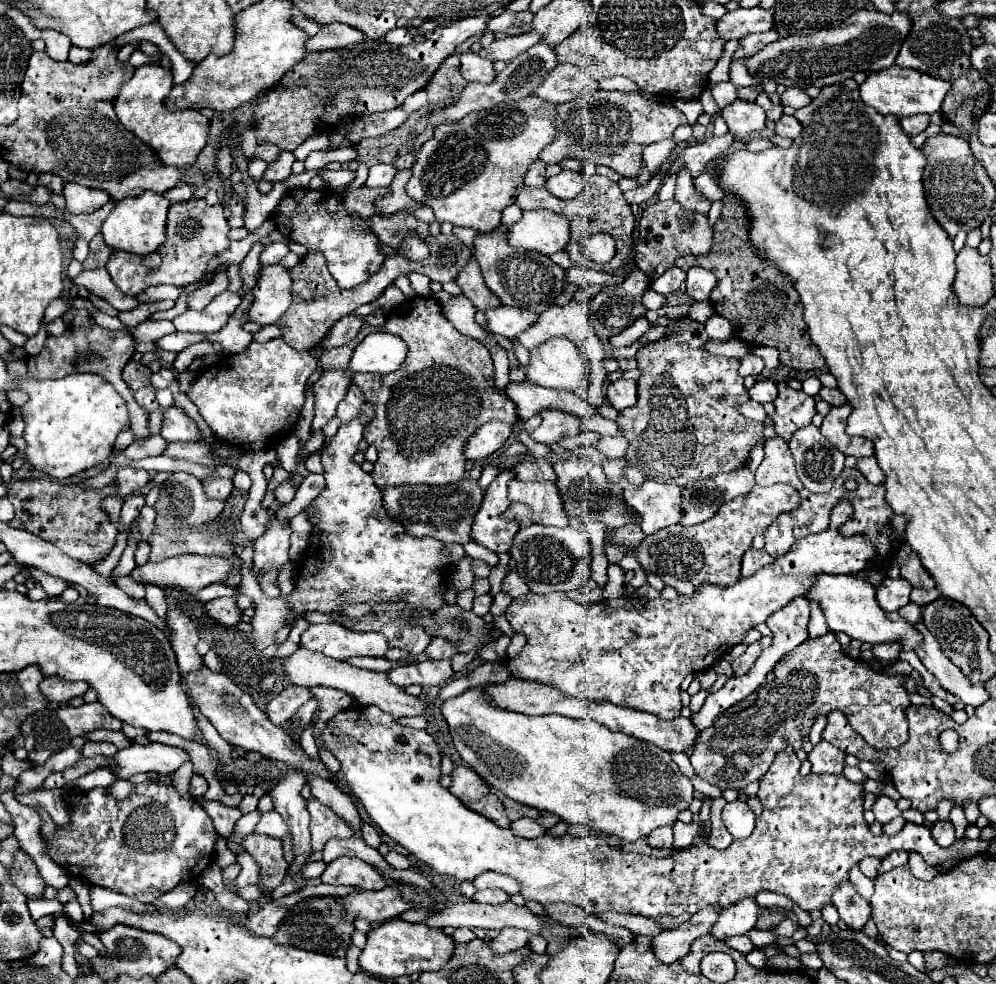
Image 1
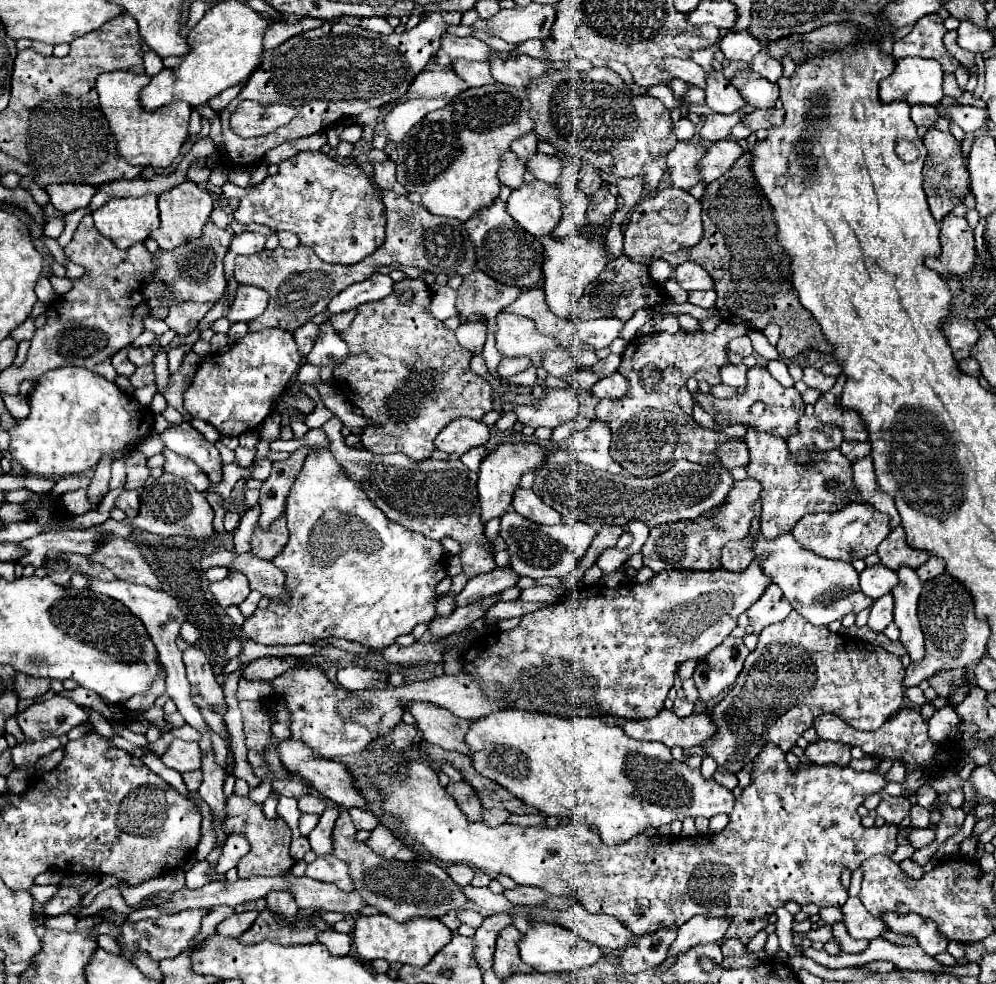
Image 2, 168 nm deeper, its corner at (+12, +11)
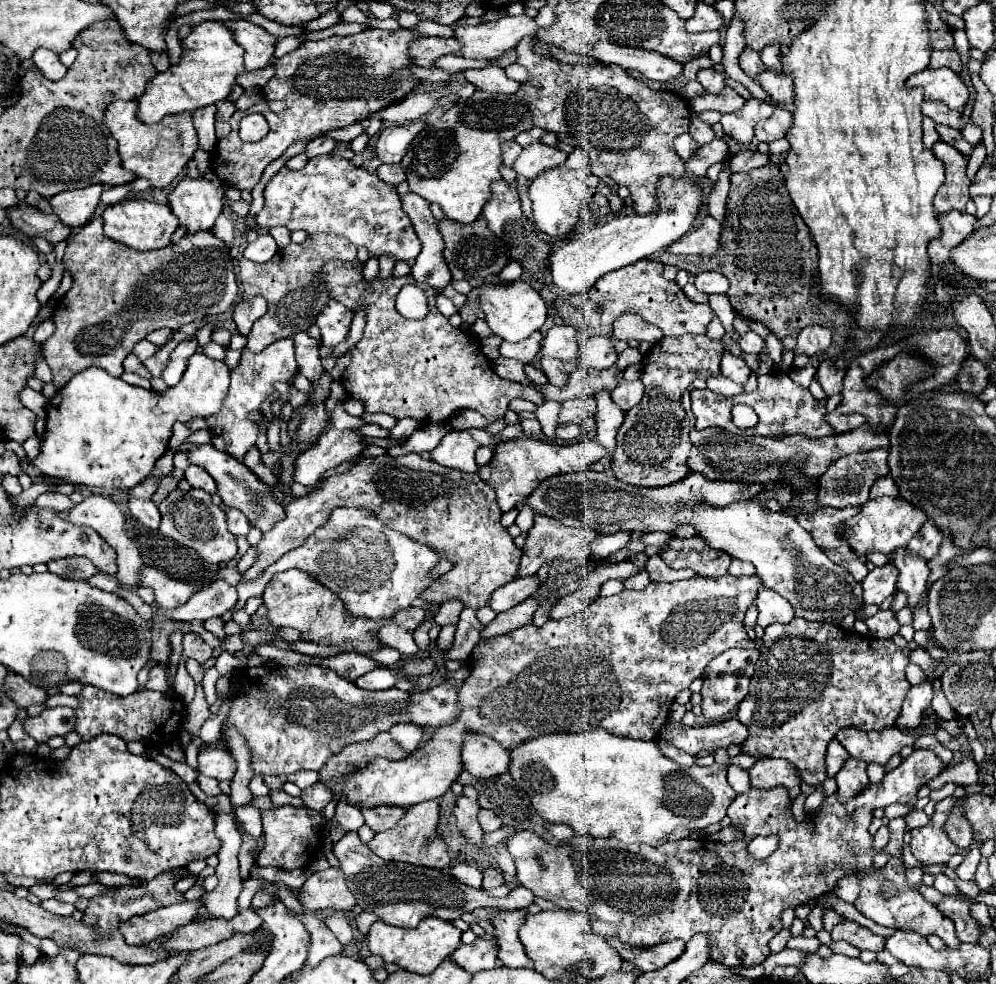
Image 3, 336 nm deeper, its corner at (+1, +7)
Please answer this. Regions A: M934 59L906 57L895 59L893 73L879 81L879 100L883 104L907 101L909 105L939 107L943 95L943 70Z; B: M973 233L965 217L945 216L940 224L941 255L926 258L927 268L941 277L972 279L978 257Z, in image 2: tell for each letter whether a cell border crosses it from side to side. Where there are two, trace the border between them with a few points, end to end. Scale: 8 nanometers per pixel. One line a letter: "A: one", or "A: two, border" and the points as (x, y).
A: one
B: one

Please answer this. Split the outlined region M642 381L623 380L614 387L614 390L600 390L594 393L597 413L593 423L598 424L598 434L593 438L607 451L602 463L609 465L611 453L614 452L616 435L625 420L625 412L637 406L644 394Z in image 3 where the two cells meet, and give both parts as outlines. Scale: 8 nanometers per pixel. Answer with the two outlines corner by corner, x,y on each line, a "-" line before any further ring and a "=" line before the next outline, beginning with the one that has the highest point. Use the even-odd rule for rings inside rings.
624,379
614,387
614,390
611,390
611,397
619,408
628,412
642,400
644,389
644,384
640,379
636,381
=
600,390
593,396
597,405
597,413
593,423
598,424
598,434
593,434
593,438
607,451
607,455
602,461
607,467
611,453
615,449
617,432
625,420
625,411
613,402
609,390

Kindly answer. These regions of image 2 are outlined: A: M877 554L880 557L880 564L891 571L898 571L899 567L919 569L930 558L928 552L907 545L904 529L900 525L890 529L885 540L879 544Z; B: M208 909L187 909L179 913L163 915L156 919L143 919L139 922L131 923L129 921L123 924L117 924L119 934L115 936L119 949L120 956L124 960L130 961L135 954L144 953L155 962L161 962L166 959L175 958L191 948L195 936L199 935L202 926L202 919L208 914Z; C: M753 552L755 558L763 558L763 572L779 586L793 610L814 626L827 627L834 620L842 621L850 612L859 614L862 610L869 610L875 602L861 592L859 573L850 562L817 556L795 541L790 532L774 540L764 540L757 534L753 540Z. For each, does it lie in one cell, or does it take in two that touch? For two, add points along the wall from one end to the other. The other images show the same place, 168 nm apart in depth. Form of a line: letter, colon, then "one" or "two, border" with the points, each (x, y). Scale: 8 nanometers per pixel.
A: one
B: one
C: one

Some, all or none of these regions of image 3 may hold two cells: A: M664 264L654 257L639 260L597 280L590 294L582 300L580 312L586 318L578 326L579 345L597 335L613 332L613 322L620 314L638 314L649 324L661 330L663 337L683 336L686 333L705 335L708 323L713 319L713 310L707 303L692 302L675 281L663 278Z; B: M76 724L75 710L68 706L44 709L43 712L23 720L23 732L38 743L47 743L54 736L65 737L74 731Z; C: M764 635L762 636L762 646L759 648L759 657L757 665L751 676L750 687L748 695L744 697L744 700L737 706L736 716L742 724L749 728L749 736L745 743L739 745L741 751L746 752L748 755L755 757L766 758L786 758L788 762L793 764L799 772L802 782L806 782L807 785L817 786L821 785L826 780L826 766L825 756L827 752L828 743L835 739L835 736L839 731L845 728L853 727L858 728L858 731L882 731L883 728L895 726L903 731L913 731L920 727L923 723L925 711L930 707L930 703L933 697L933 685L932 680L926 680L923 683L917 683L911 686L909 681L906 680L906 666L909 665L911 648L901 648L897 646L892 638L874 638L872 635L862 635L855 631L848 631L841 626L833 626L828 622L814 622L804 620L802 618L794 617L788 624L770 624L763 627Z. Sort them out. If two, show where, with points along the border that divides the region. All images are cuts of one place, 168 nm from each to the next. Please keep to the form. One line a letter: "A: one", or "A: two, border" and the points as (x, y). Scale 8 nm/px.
A: one
B: one
C: two, border (911, 686), (902, 700), (901, 708), (893, 722), (894, 725)

